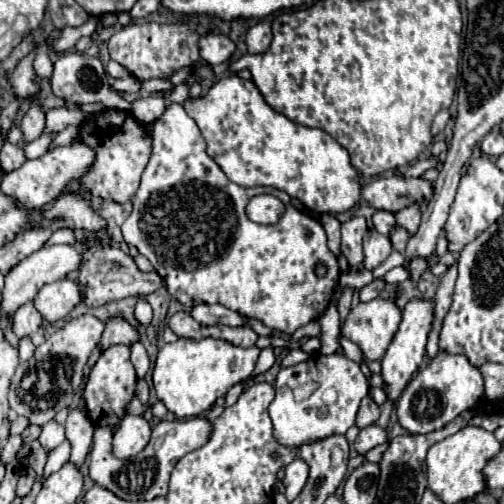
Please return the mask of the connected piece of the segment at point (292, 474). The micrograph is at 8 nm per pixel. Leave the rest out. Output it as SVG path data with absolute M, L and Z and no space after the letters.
M294 458L286 468L284 468L284 496L292 502L300 490L304 488L308 480L308 466L304 464L304 460Z

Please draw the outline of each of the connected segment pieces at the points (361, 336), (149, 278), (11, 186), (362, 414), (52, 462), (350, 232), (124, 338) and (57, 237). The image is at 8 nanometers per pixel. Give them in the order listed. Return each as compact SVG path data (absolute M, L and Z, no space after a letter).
M390 298L354 306L342 326L342 336L360 346L366 360L382 360L400 324L400 308Z
M90 246L82 252L82 264L78 268L78 286L82 300L88 308L98 308L114 300L122 300L128 296L148 296L154 290L162 286L162 278L152 270L152 272L140 272L136 262L132 260L130 254L126 254L120 248L114 246Z
M74 140L70 146L56 148L52 152L46 152L42 158L24 162L18 170L4 172L2 192L8 192L8 196L20 196L20 200L24 200L24 204L32 204L32 208L44 208L44 204L50 204L58 198L68 182L76 180L76 176L82 176L90 164L92 148L84 148L80 140Z
M366 394L362 398L362 404L360 404L360 410L358 410L358 416L356 416L356 426L358 428L366 428L370 424L374 424L380 416L380 408L378 404L372 400L370 394Z
M64 440L58 448L54 448L50 454L48 454L48 462L46 462L46 468L44 468L44 478L48 478L52 472L60 470L70 458L70 442Z
M350 218L346 222L342 222L342 244L340 250L342 254L348 258L348 264L351 268L364 269L362 254L362 234L366 232L366 222L364 218Z
M110 318L106 322L106 330L102 334L102 348L114 346L114 344L134 344L138 340L138 332L124 320L124 318Z
M60 228L60 230L52 232L52 236L50 236L50 240L46 244L50 246L50 244L74 244L74 242L76 242L74 232L68 230L68 228Z

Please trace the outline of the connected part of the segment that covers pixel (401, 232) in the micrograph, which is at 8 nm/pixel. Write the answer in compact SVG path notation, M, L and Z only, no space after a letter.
M394 226L394 230L392 230L392 234L390 234L390 240L392 240L392 248L396 250L396 252L404 252L406 250L406 242L408 242L408 238L410 238L410 232L406 230L406 228L402 228L402 226Z

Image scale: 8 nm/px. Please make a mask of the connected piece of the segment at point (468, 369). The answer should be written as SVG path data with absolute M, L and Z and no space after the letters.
M440 352L434 360L428 362L426 368L422 368L412 378L412 382L408 382L396 404L396 412L402 428L406 428L412 434L428 434L432 430L446 426L460 412L472 406L480 406L482 402L484 402L484 382L480 370L460 354L452 356Z

